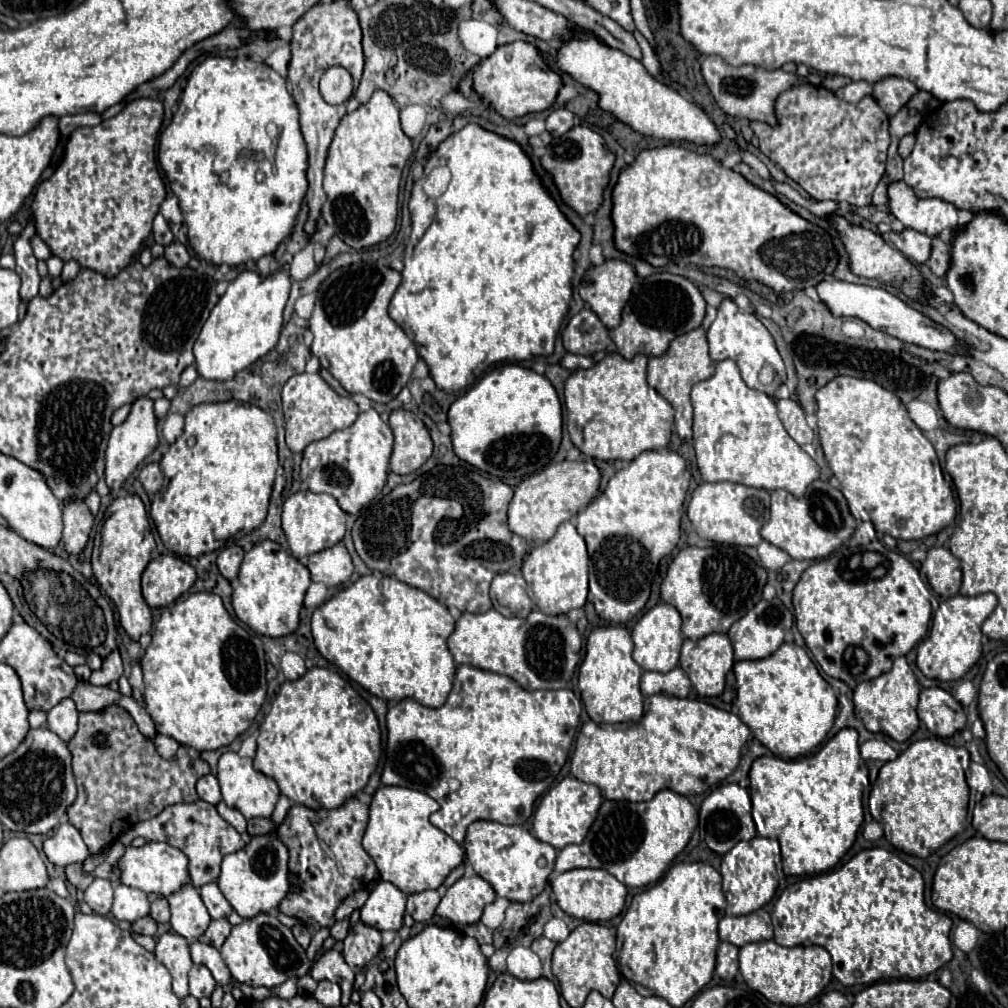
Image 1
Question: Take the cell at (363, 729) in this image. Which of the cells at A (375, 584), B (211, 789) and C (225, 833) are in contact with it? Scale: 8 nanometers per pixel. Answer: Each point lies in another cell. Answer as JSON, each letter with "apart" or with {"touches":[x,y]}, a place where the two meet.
{"A":{"touches":[341,673]},"B":"apart","C":"apart"}

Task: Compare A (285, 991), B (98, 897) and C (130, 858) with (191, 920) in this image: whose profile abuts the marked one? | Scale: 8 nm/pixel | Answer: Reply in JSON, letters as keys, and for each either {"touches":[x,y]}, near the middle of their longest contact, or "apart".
{"A":"apart","B":"apart","C":{"touches":[178,889]}}

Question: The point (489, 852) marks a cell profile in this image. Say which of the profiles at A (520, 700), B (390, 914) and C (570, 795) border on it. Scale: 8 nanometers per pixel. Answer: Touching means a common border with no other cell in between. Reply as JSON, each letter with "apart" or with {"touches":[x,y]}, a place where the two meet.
{"A":{"touches":[491,821]},"B":"apart","C":{"touches":[543,841]}}

